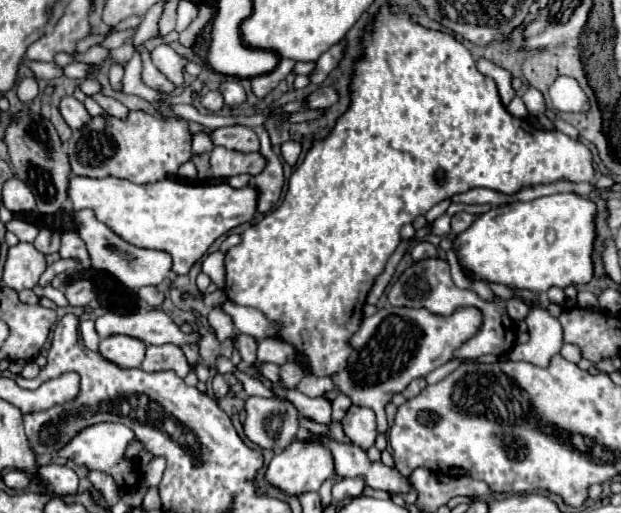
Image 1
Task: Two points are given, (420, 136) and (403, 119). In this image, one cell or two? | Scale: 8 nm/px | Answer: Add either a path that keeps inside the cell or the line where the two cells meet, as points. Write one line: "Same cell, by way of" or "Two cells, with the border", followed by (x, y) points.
Same cell, by way of (408, 131)

